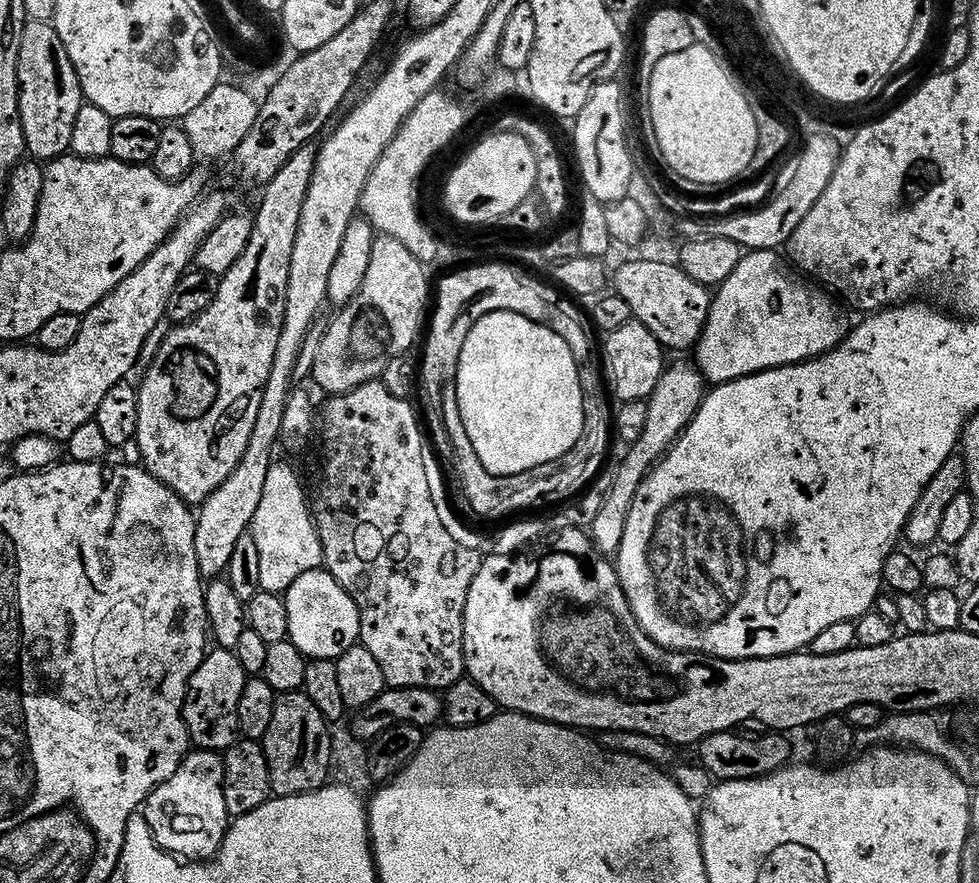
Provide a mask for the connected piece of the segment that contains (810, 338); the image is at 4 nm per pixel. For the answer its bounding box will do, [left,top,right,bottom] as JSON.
[695,251,840,385]

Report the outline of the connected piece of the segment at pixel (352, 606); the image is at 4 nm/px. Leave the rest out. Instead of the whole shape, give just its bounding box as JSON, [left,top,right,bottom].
[286,566,361,662]

